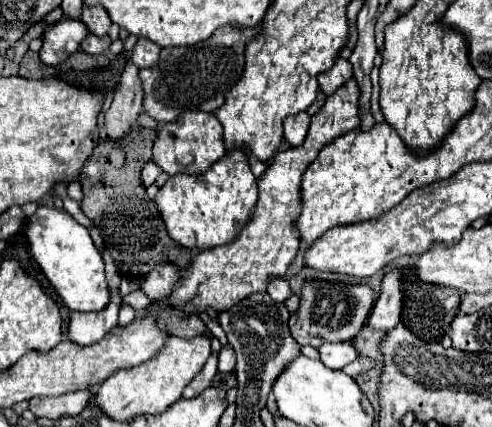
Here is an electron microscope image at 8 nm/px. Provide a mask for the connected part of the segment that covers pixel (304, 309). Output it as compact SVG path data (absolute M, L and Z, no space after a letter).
M309 279L303 283L299 309L289 317L291 335L299 345L313 345L313 347L319 347L327 341L329 343L353 341L353 337L361 331L361 327L369 319L373 303L375 293L369 285L347 285L335 281Z

